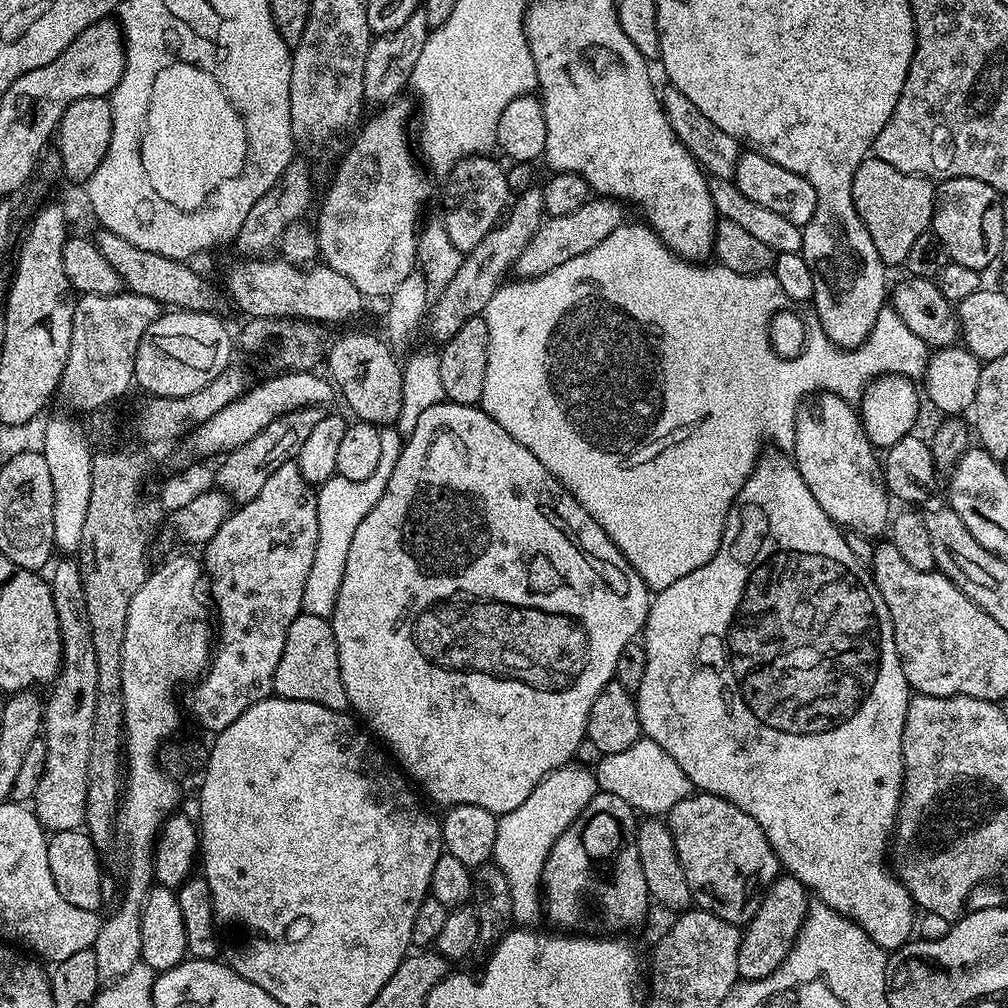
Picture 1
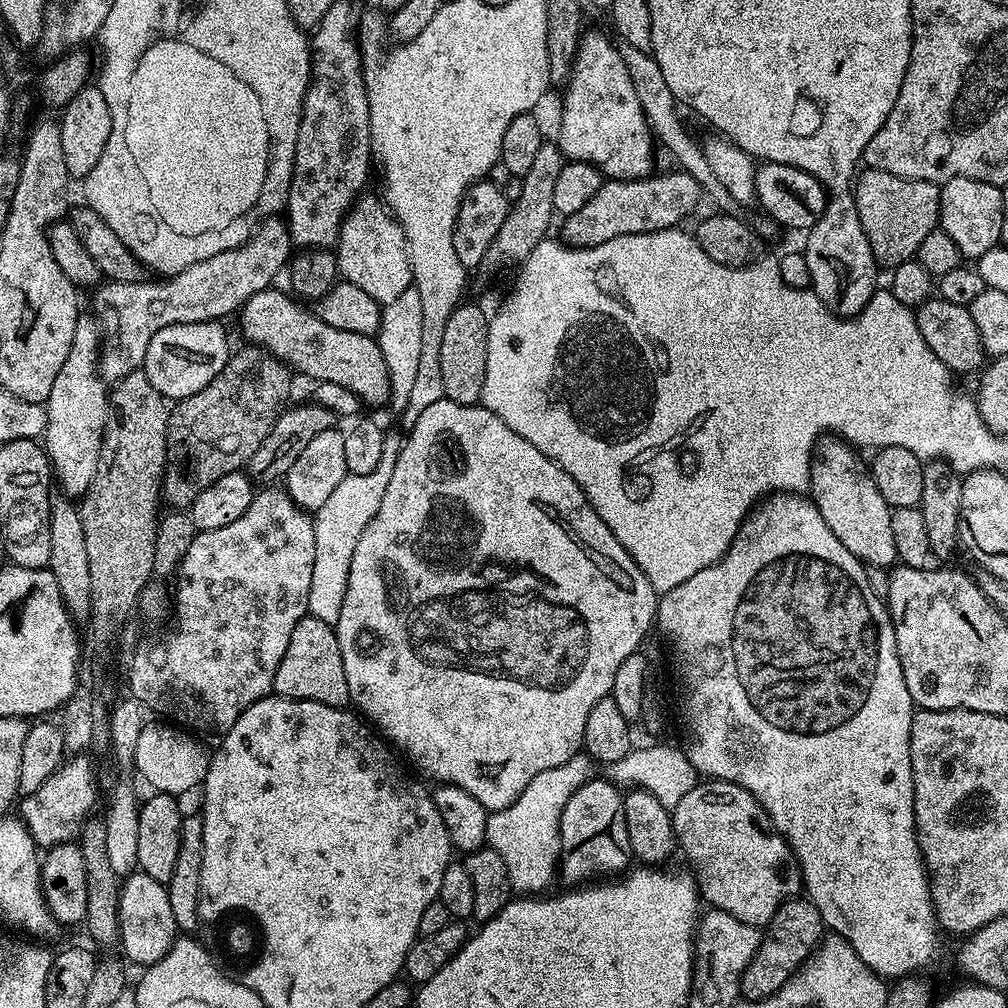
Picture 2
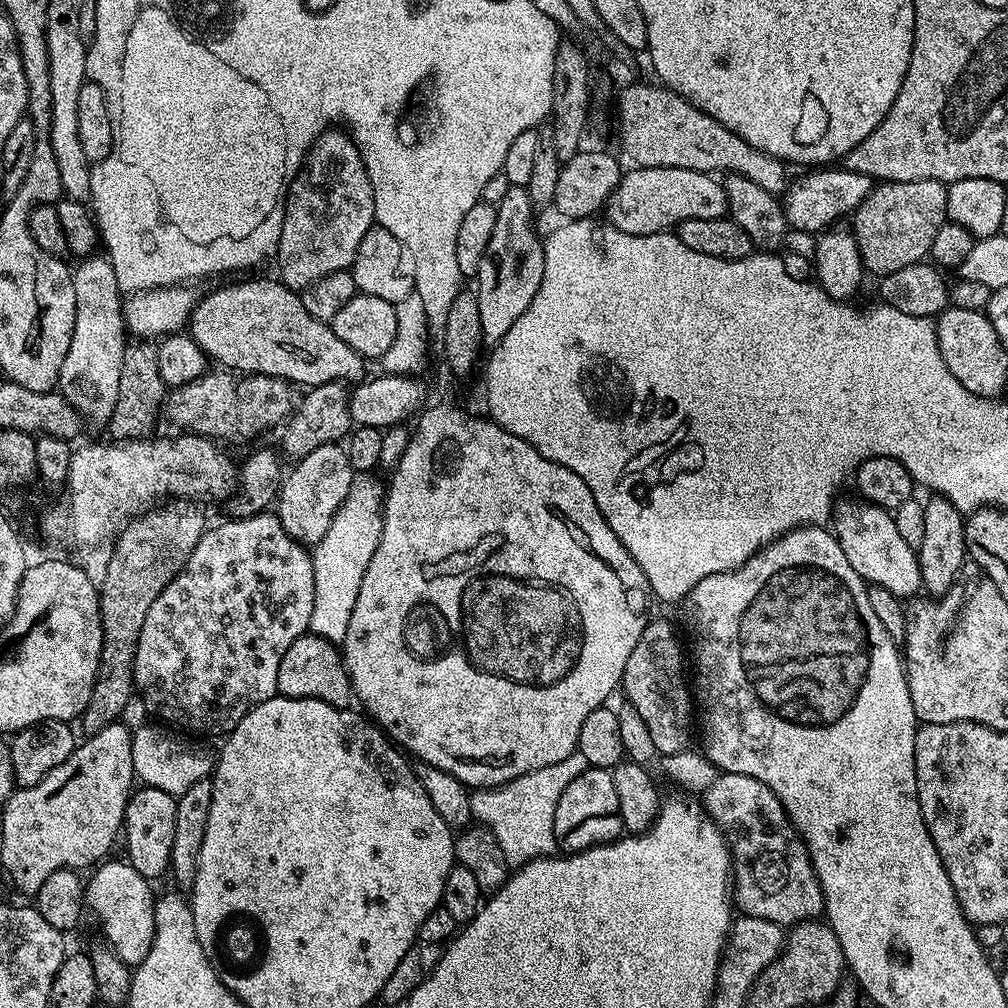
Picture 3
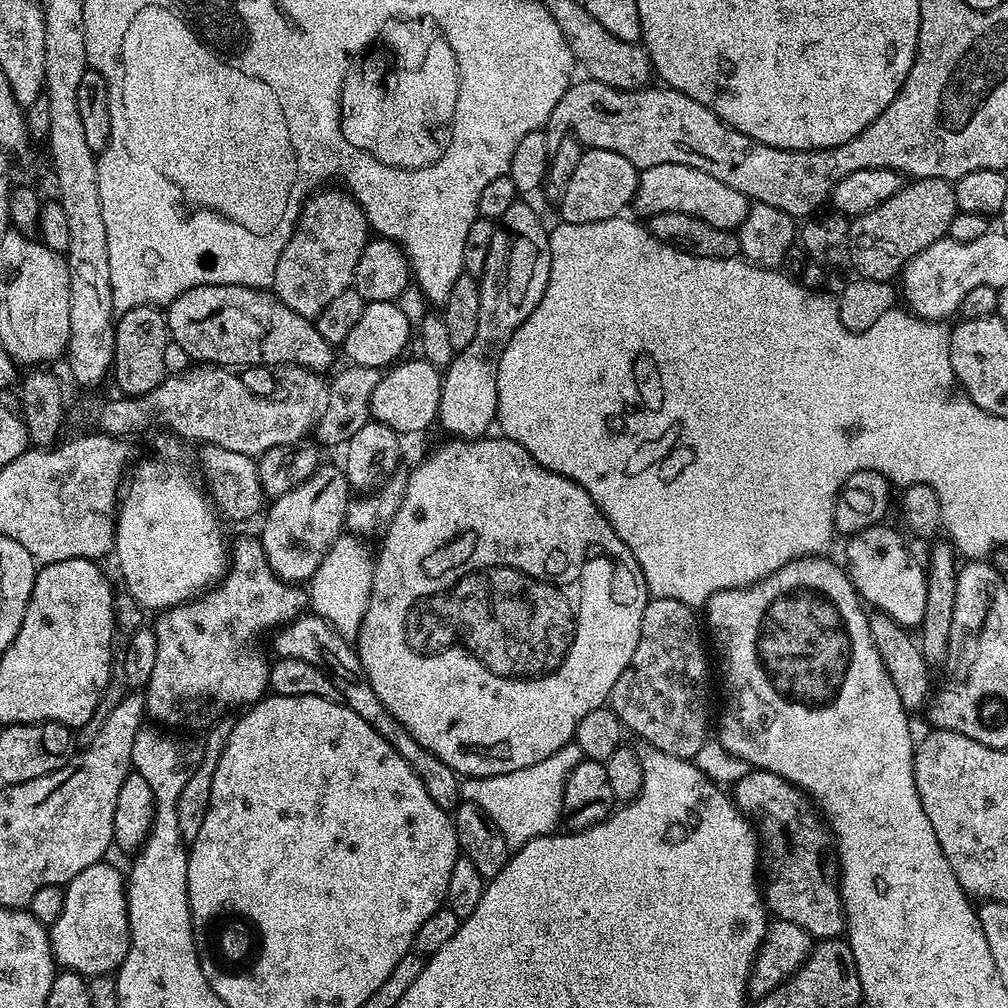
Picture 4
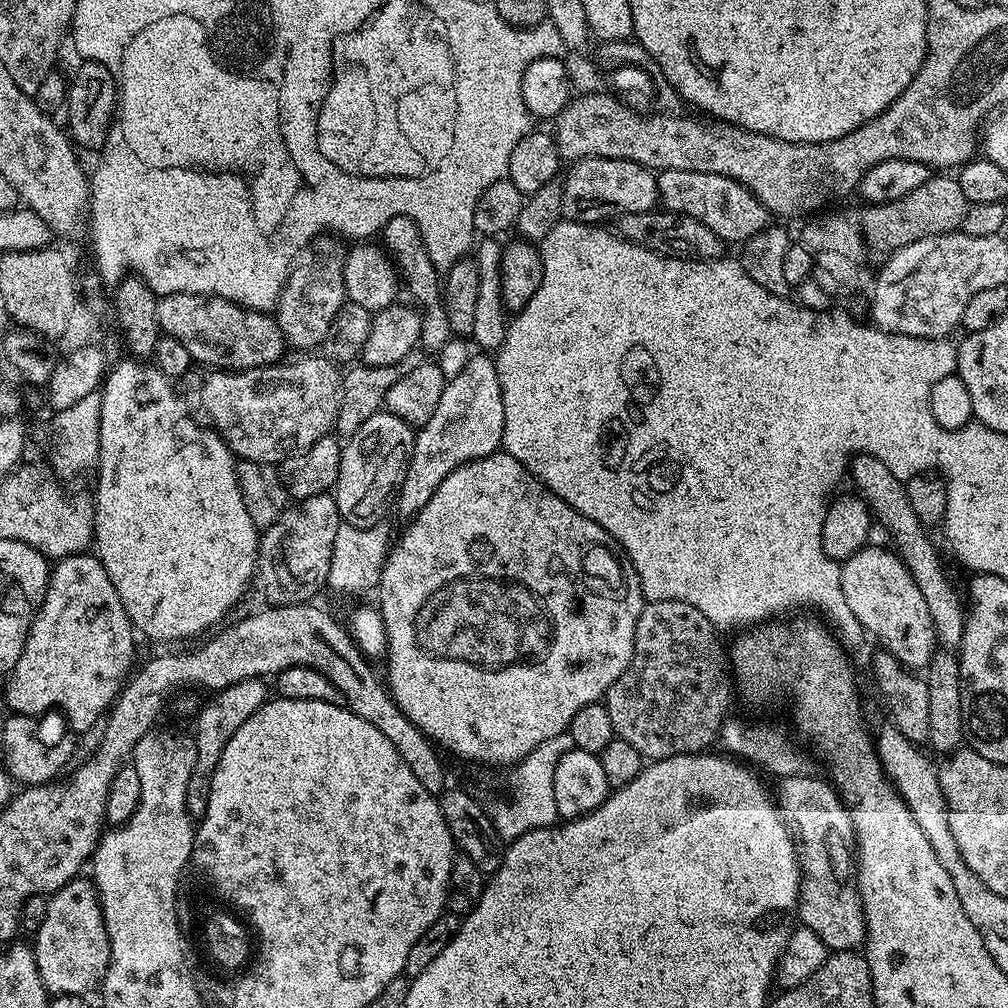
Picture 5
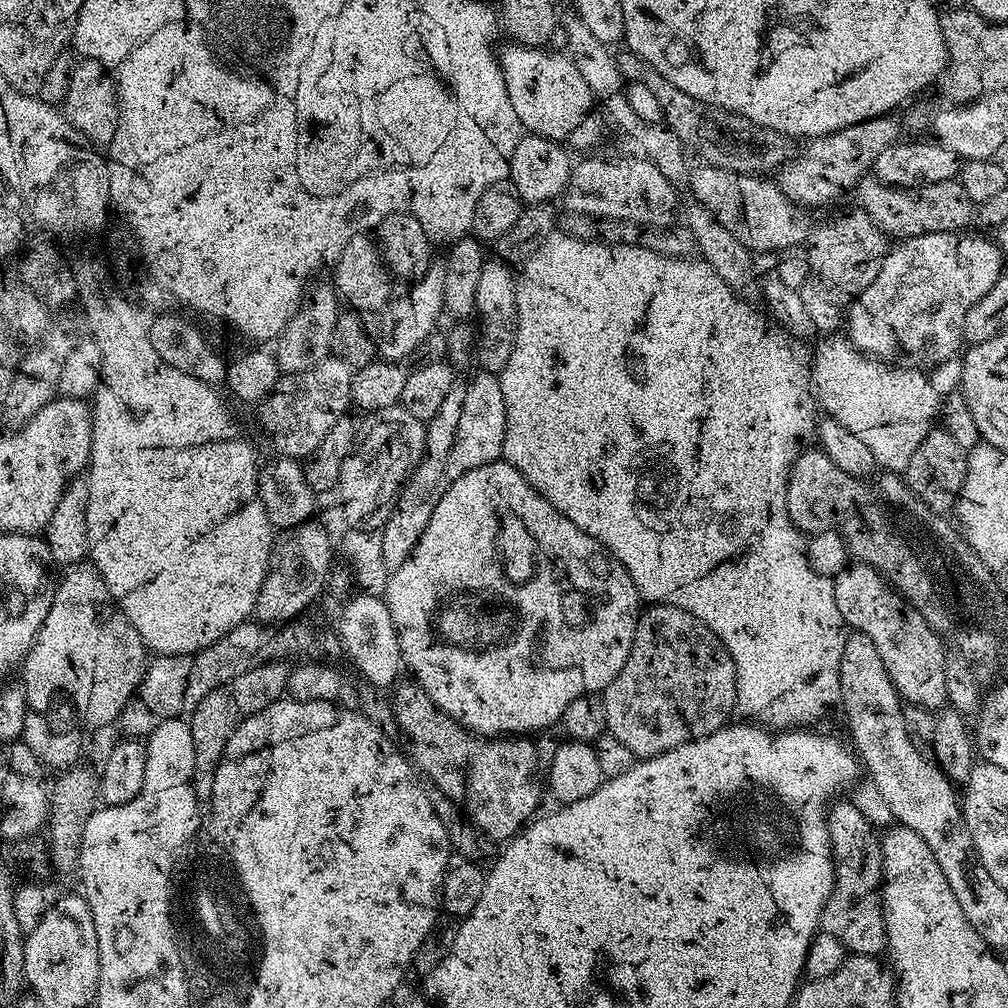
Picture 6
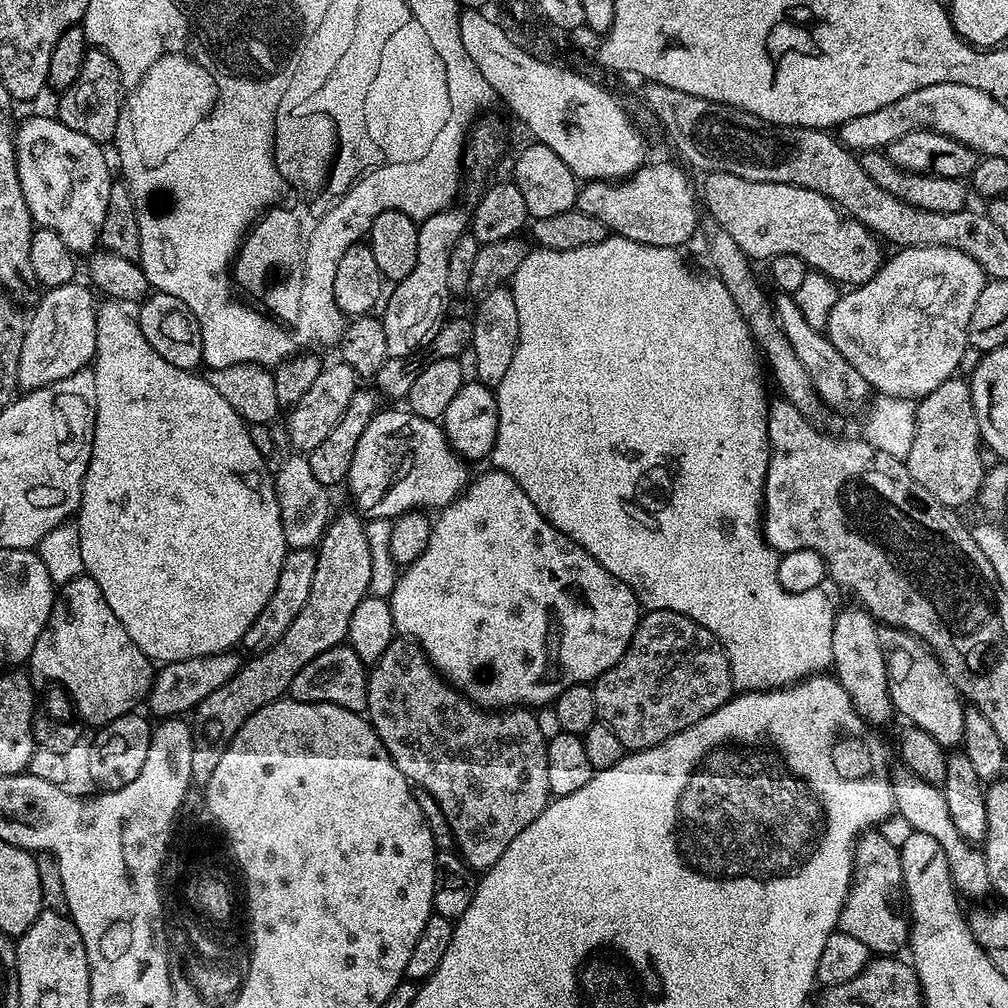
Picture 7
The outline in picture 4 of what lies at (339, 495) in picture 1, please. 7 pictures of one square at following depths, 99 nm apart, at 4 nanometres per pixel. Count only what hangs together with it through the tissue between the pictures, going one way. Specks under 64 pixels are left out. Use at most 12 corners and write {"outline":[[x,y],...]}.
{"outline":[[355,535],[332,544],[308,586],[311,611],[353,643],[374,558]]}

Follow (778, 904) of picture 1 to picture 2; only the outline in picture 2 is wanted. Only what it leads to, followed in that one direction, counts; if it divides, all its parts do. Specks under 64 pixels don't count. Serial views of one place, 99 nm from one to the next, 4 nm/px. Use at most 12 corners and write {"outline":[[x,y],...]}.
{"outline":[[784,901],[740,975],[741,997],[770,998],[815,953],[824,919]]}

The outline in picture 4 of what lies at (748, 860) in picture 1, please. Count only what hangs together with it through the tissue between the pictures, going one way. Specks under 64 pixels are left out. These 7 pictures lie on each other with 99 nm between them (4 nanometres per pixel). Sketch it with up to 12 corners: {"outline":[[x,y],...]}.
{"outline":[[749,770],[730,795],[752,821],[775,919],[817,941],[846,928],[824,869],[830,832],[805,793]]}

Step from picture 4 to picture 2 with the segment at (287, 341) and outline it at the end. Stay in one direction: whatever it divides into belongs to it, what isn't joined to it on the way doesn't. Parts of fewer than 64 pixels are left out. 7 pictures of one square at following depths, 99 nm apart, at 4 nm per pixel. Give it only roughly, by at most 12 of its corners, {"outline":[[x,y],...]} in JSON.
{"outline":[[264,288],[238,319],[248,339],[312,382],[387,405],[377,341],[326,326]]}

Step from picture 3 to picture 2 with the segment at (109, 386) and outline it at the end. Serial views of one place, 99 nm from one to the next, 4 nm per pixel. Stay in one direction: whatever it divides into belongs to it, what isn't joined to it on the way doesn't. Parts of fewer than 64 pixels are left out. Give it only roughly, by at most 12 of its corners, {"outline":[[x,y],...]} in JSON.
{"outline":[[81,314],[46,401],[65,497],[92,485],[110,411],[102,329]]}

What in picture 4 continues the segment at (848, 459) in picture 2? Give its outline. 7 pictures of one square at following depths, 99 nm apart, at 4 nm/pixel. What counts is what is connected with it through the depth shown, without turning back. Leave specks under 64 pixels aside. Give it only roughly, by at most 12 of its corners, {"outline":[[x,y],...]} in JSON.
{"outline":[[884,522],[855,533],[846,571],[869,609],[923,625],[926,568]]}

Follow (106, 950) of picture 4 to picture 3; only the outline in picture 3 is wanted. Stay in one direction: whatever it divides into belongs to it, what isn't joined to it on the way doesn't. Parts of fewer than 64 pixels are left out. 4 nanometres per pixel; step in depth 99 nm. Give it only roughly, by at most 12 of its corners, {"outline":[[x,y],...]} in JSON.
{"outline":[[127,859],[87,877],[84,902],[118,958],[154,942],[153,885]]}

